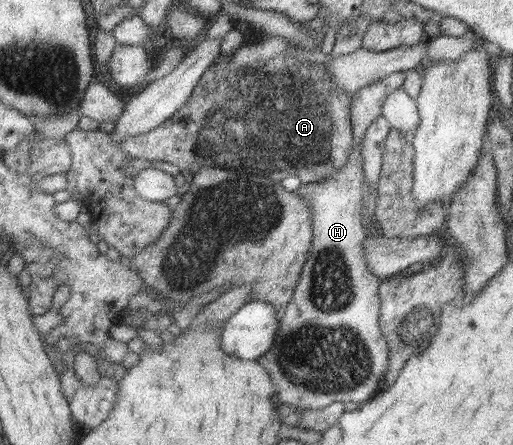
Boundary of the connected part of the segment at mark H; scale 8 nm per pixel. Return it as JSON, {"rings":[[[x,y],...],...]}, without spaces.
{"rings":[[[404,71],[393,72],[358,88],[351,98],[349,110],[352,138],[355,143],[348,151],[346,164],[325,179],[300,184],[293,192],[302,197],[313,212],[312,253],[302,266],[302,272],[294,285],[290,300],[279,313],[279,328],[277,328],[274,342],[258,360],[268,370],[278,402],[282,404],[316,410],[338,403],[363,403],[379,391],[380,378],[389,367],[388,345],[382,336],[378,322],[381,305],[378,285],[381,279],[368,273],[361,247],[361,242],[366,236],[360,224],[363,202],[362,152],[360,151],[362,145],[360,143],[368,126],[381,115],[386,95],[402,86],[403,74]]]}

